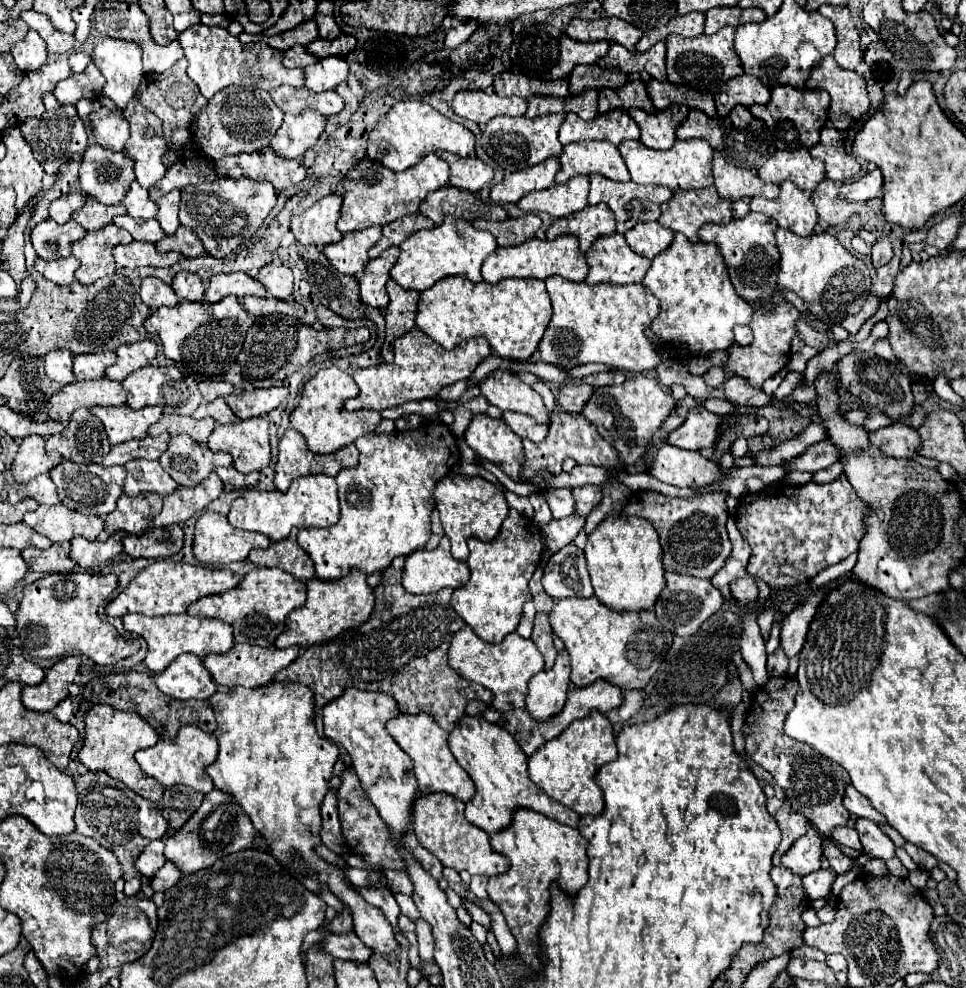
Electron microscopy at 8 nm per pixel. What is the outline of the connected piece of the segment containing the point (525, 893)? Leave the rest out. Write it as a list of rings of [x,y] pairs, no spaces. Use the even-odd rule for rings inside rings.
[[[520,808],[512,816],[512,824],[504,828],[504,832],[496,832],[490,836],[490,844],[496,852],[508,856],[510,868],[502,876],[494,876],[488,882],[488,898],[502,910],[510,932],[518,942],[518,952],[522,960],[538,970],[540,960],[536,952],[540,952],[538,930],[548,916],[548,886],[550,882],[558,882],[564,892],[576,892],[580,886],[588,882],[588,840],[580,836],[578,828],[564,826],[556,820],[540,816],[540,812],[532,812]]]

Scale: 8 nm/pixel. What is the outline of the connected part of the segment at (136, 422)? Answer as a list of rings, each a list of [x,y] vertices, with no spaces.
[[[128,406],[118,408],[92,408],[92,414],[98,416],[106,428],[110,444],[120,444],[128,440],[142,440],[148,434],[148,428],[160,418],[162,408],[146,406],[142,410],[132,410]]]

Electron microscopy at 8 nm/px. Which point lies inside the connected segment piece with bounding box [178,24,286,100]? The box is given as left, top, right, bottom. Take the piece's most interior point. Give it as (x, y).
(216, 60)

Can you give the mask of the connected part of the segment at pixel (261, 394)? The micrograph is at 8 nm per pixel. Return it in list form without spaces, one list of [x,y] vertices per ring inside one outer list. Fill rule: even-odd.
[[[274,386],[274,388],[260,388],[252,392],[240,392],[240,394],[230,394],[226,396],[226,404],[232,408],[232,412],[240,418],[252,418],[252,416],[262,416],[274,410],[284,398],[288,396],[288,388],[284,386]]]

